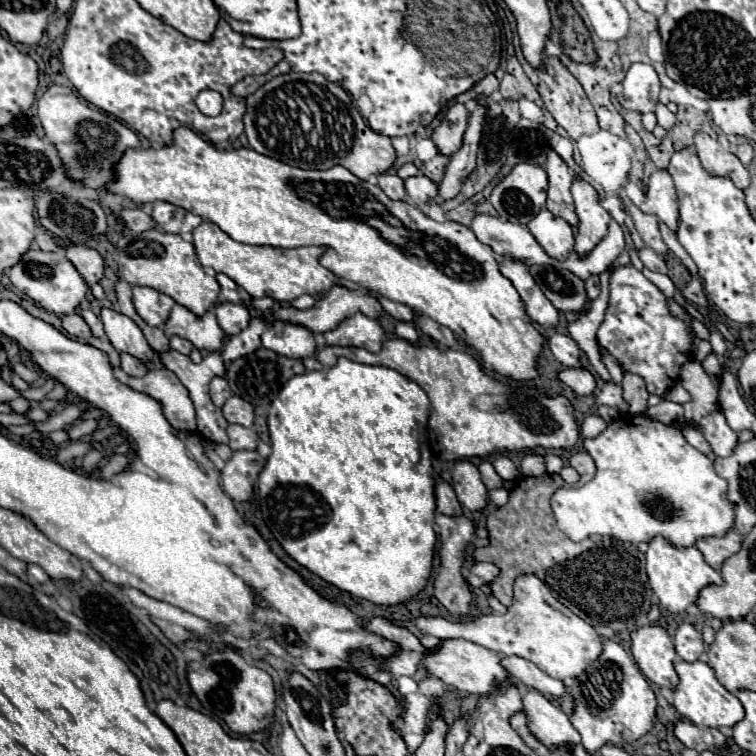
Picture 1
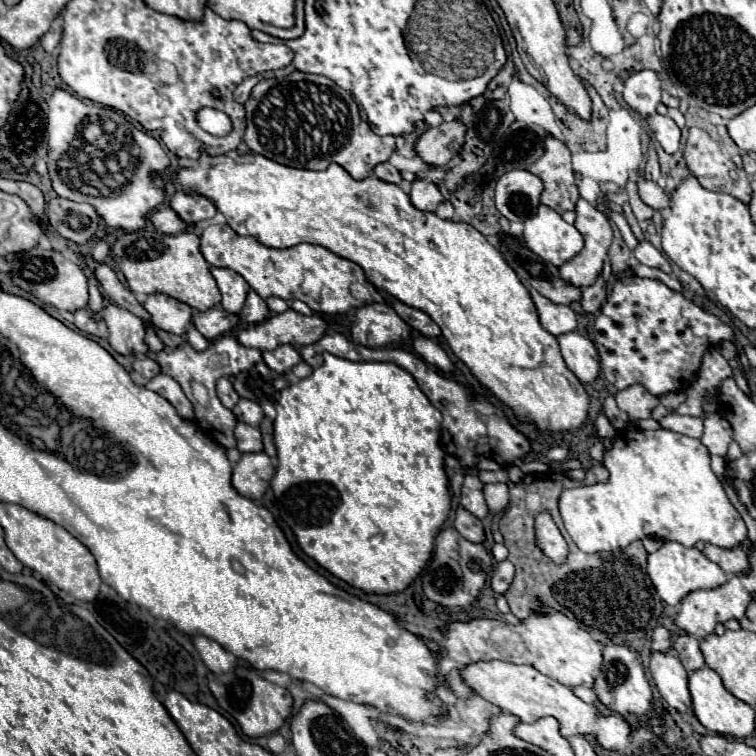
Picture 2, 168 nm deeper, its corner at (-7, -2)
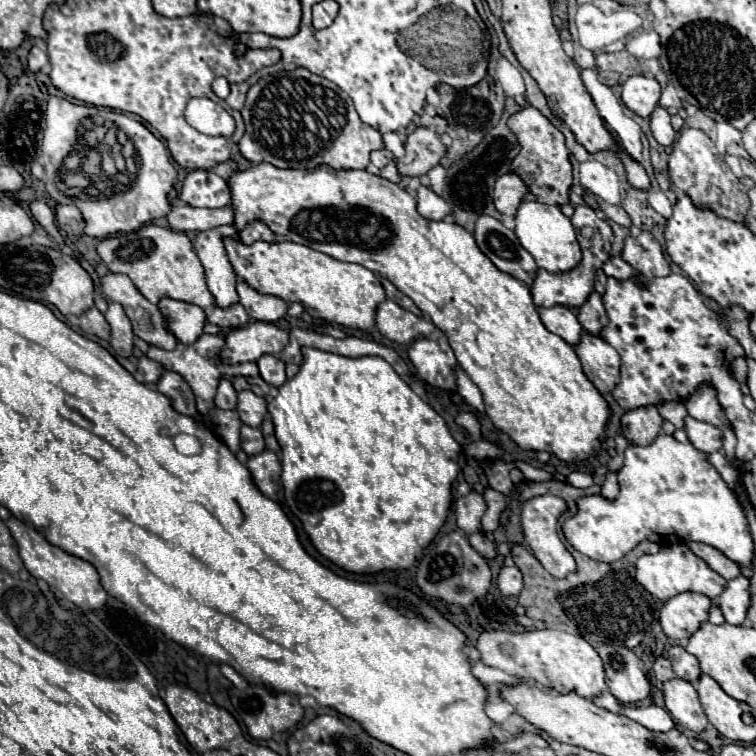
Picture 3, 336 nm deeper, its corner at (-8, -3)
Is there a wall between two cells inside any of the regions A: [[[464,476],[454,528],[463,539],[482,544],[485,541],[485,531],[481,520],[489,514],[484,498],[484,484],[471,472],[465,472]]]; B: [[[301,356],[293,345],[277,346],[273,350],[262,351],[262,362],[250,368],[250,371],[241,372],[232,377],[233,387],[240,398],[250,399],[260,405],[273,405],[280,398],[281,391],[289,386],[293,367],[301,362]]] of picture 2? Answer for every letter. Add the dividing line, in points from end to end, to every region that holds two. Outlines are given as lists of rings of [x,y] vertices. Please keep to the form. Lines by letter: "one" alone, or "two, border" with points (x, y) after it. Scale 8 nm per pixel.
A: two, border (459, 506), (462, 506), (480, 520)
B: two, border (262, 362), (272, 370), (288, 375)

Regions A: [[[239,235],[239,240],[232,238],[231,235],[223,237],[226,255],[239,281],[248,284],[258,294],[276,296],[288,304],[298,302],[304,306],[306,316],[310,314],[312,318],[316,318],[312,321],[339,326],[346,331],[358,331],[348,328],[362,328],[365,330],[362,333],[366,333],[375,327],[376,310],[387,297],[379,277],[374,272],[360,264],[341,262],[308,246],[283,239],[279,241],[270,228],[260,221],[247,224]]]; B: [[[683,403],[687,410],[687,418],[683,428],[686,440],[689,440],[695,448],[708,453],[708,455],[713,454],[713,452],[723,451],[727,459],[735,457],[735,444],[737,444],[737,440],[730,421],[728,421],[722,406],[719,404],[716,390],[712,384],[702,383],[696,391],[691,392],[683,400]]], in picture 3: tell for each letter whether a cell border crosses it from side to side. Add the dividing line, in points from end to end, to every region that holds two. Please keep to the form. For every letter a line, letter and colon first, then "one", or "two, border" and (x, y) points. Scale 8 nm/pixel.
A: two, border (239, 240), (249, 244), (260, 239), (266, 241), (277, 240)
B: two, border (687, 415), (719, 427), (723, 437), (723, 450)

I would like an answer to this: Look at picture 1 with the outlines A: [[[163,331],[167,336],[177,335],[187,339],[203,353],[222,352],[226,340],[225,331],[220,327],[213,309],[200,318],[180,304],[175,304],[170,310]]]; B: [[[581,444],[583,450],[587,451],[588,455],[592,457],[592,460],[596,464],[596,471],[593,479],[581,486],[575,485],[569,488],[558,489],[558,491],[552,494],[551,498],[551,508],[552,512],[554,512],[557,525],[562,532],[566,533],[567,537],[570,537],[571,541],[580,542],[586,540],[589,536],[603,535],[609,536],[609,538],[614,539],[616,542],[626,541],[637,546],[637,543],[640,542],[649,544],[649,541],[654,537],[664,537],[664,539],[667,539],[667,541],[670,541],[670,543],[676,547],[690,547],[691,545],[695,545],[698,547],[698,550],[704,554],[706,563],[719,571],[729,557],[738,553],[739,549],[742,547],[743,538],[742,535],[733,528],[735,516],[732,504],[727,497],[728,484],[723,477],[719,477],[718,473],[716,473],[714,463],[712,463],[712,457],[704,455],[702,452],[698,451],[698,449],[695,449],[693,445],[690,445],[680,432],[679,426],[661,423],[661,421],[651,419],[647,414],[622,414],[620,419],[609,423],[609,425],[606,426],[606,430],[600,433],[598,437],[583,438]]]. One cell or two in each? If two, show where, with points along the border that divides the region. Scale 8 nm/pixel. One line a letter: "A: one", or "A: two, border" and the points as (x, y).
A: one
B: two, border (732, 528), (722, 536), (702, 536), (695, 544)

